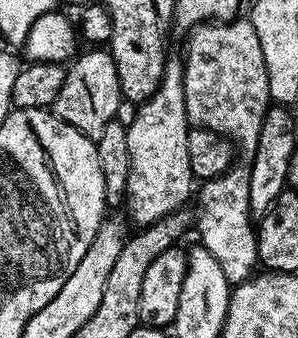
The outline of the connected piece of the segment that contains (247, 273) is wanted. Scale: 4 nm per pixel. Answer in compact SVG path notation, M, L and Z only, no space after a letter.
M236 18L226 22L208 22L199 25L198 28L191 29L187 40L187 56L182 57L183 61L183 81L185 82L185 110L187 111L187 119L194 127L208 128L217 134L226 136L231 141L232 145L237 149L237 162L232 163L225 174L221 174L212 180L202 181L201 187L197 192L197 200L199 196L199 216L197 212L197 228L199 224L199 240L198 243L209 250L209 254L213 254L213 258L217 258L217 262L221 266L221 271L225 273L225 280L228 284L234 286L243 284L256 275L256 265L259 264L259 241L257 239L257 228L253 223L253 217L249 210L249 174L251 173L250 166L255 157L257 150L257 138L261 134L261 122L265 118L267 109L272 103L271 95L269 94L269 74L265 74L265 58L261 55L261 41L257 39L257 30L253 30L250 19Z

